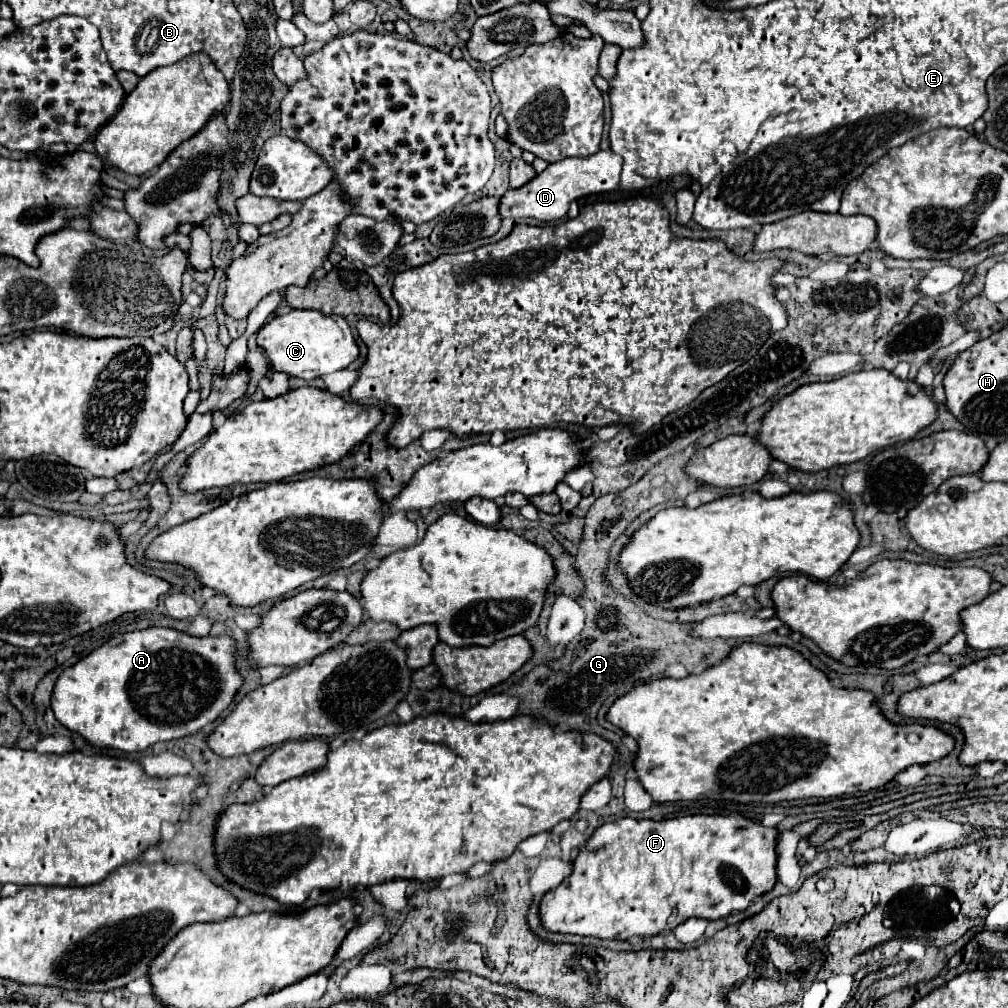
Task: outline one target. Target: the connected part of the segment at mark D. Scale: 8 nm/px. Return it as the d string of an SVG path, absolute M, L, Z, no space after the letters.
M600 150L588 158L564 158L548 164L548 168L536 174L530 182L520 188L510 188L500 198L498 212L502 218L536 218L536 220L560 220L566 216L572 200L588 194L610 192L618 188L622 170L622 158L610 150Z

